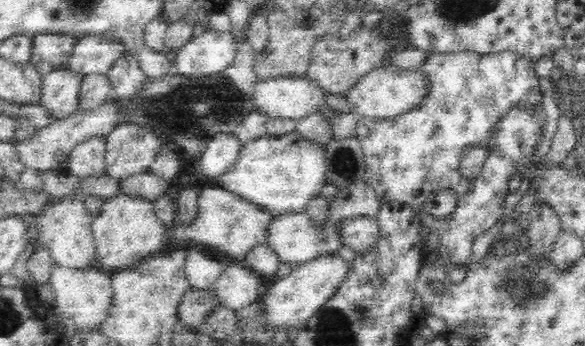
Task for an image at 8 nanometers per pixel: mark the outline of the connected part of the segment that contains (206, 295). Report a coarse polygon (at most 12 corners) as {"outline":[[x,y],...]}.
{"outline":[[189,286],[178,298],[177,323],[198,329],[215,306],[212,287]]}

